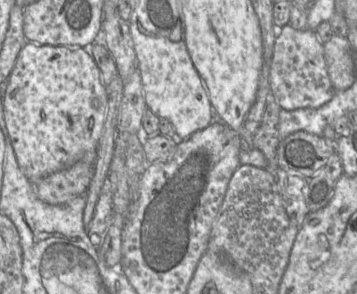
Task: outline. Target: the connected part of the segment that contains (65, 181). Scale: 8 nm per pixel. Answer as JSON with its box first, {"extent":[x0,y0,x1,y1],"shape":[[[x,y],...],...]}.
{"extent":[31,152,97,205],"shape":[[[97,152],[87,153],[72,166],[31,181],[37,197],[50,205],[66,205],[87,193],[95,173]]]}

